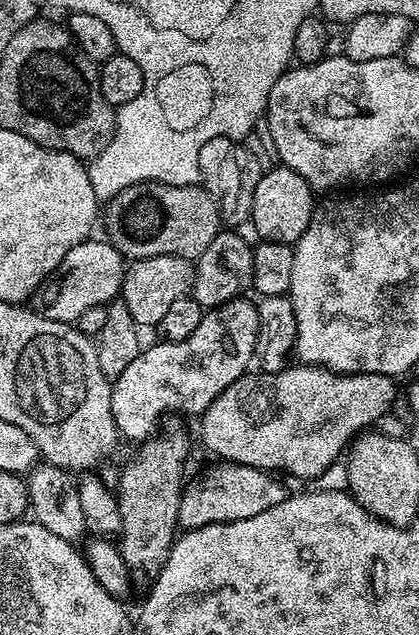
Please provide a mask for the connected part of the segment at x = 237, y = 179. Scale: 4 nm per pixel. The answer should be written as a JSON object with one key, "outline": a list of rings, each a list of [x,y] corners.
{"outline":[[[218,137],[209,139],[209,143],[201,147],[199,180],[202,188],[217,203],[220,222],[227,227],[243,227],[239,225],[246,226],[250,222],[253,191],[257,191],[257,183],[265,172],[264,166],[259,166],[258,159],[245,146],[227,137]]]}

